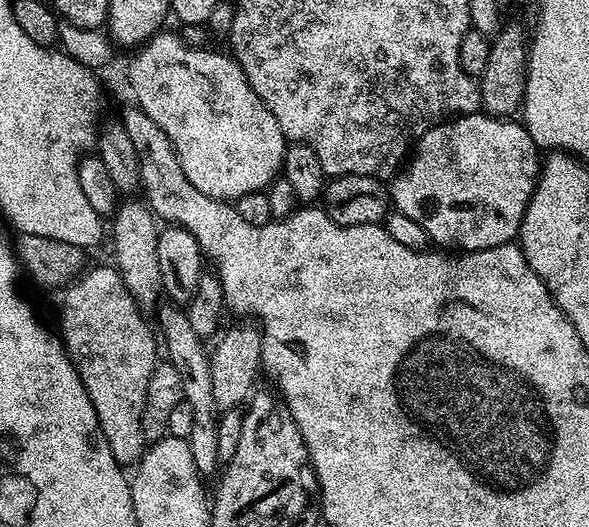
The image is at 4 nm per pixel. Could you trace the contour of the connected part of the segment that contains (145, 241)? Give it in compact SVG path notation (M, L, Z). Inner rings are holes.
M125 198L118 203L117 210L111 217L111 223L113 223L114 260L112 263L123 278L131 298L137 300L137 305L142 310L149 310L149 307L152 309L163 296L157 250L159 246L159 238L157 237L159 231L158 217L154 216L153 211L144 199Z

